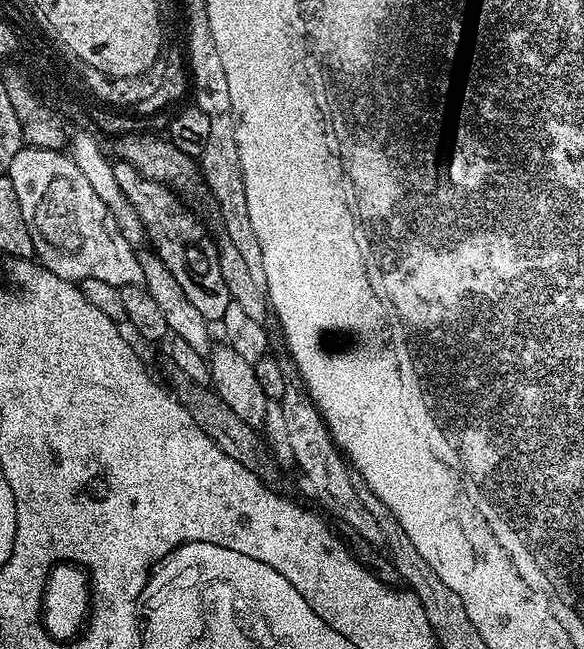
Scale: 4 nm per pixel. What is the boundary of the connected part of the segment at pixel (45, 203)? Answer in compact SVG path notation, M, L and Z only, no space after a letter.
M25 146L18 150L18 154L14 154L14 162L10 162L6 175L10 182L14 182L18 206L22 206L22 218L26 218L26 226L34 242L35 259L48 271L73 282L97 280L100 284L109 284L112 290L131 284L143 284L137 249L126 242L126 238L122 238L114 214L106 210L106 202L98 198L89 180L82 175L82 170L78 170L78 166L72 161L71 155L55 148Z

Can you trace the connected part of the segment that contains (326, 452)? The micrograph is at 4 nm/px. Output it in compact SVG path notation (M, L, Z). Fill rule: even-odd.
M290 382L286 386L286 394L278 403L286 426L286 442L290 442L292 451L291 463L300 467L305 482L312 487L317 502L321 504L319 507L333 521L335 521L334 519L341 520L353 532L353 537L365 540L367 544L373 546L383 545L382 526L378 526L374 514L370 514L370 510L366 510L366 506L362 506L362 498L358 498L358 484L350 471L350 465L344 454L336 447L330 426L324 421L323 414L316 408L311 393L303 383Z

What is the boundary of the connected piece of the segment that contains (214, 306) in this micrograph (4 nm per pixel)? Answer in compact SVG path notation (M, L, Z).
M116 160L112 169L130 206L134 206L134 210L138 210L138 218L142 218L147 243L156 256L162 258L166 270L170 270L170 274L174 274L174 279L182 285L186 298L190 298L190 302L208 321L223 321L226 306L234 301L226 286L226 278L222 276L220 251L216 249L213 233L208 233L207 226L190 209L180 205L181 197L162 182L146 178L125 160Z

